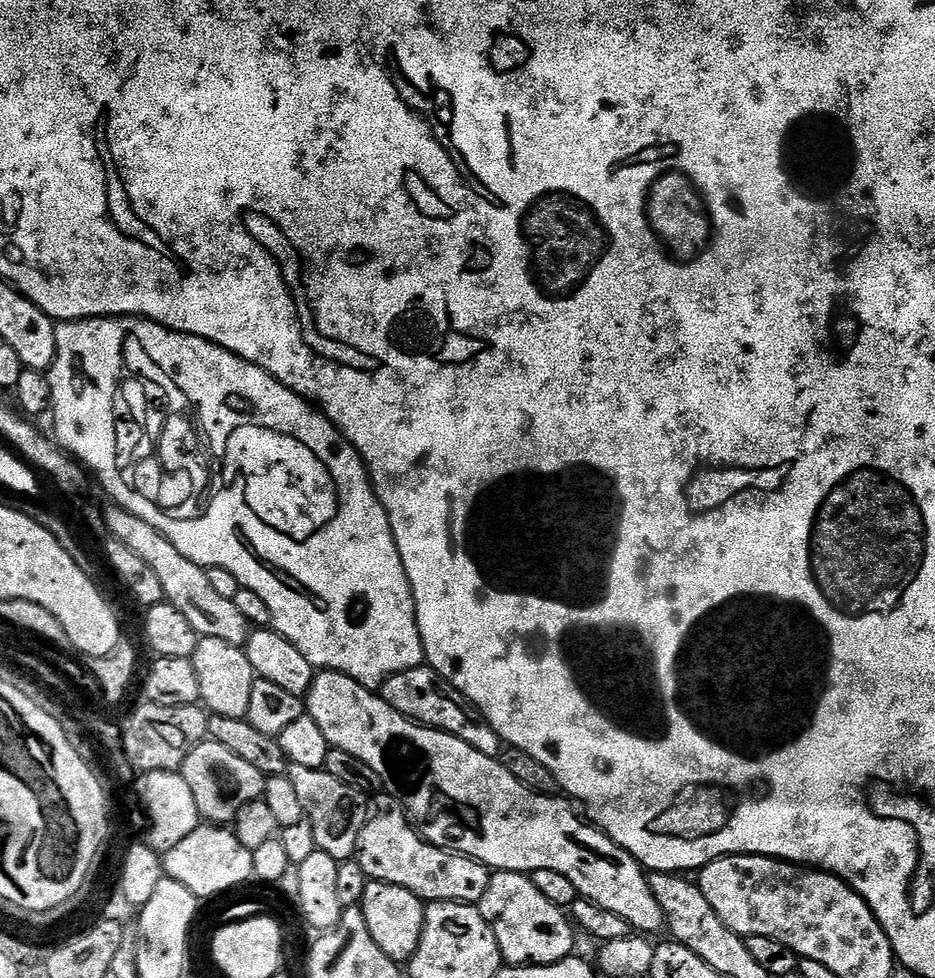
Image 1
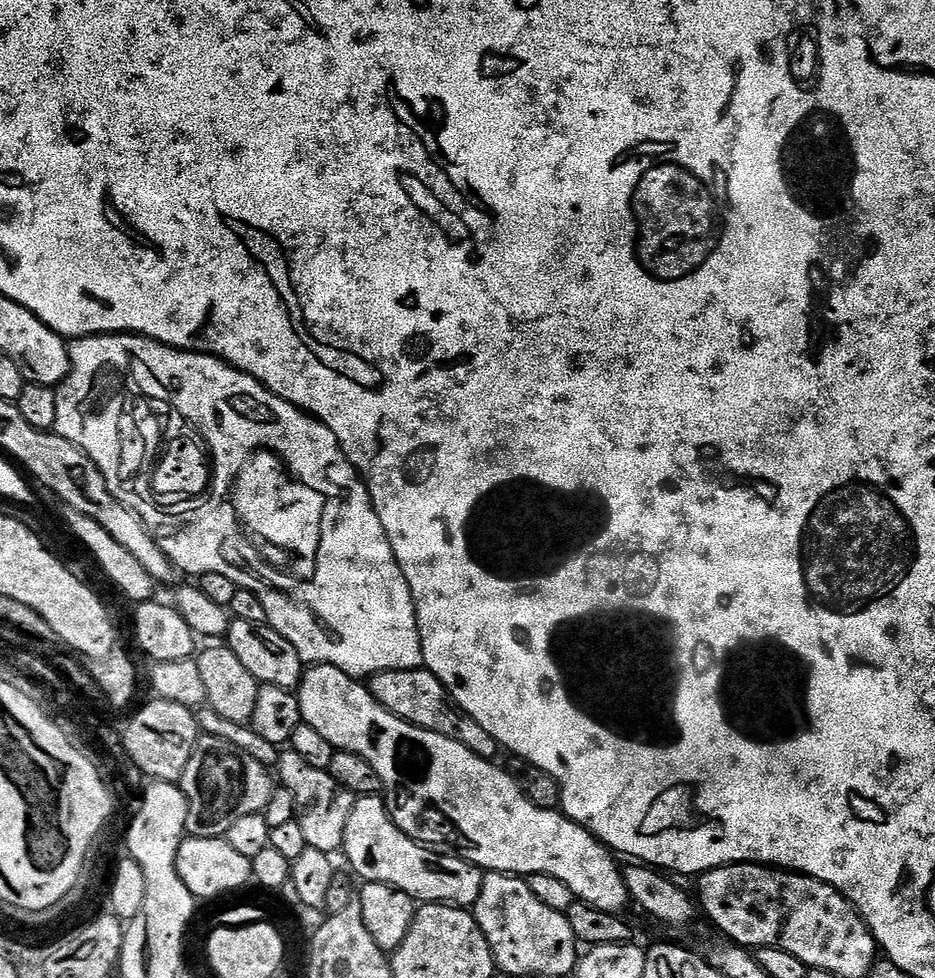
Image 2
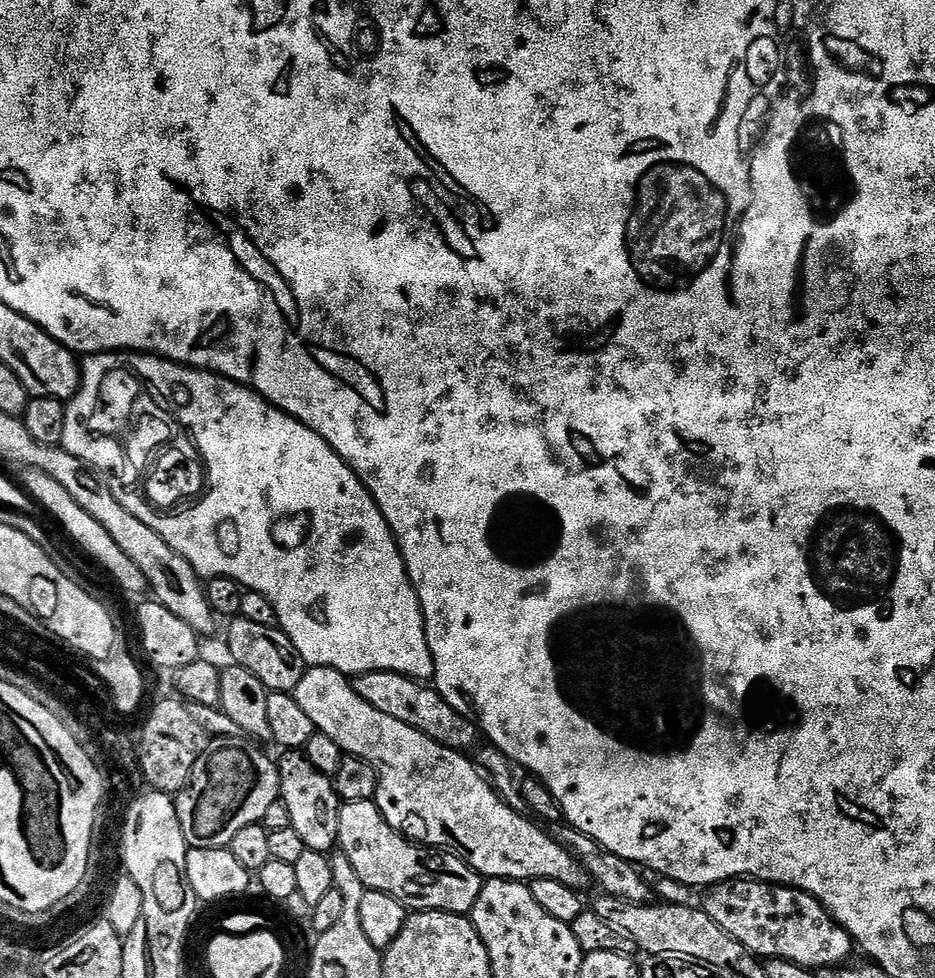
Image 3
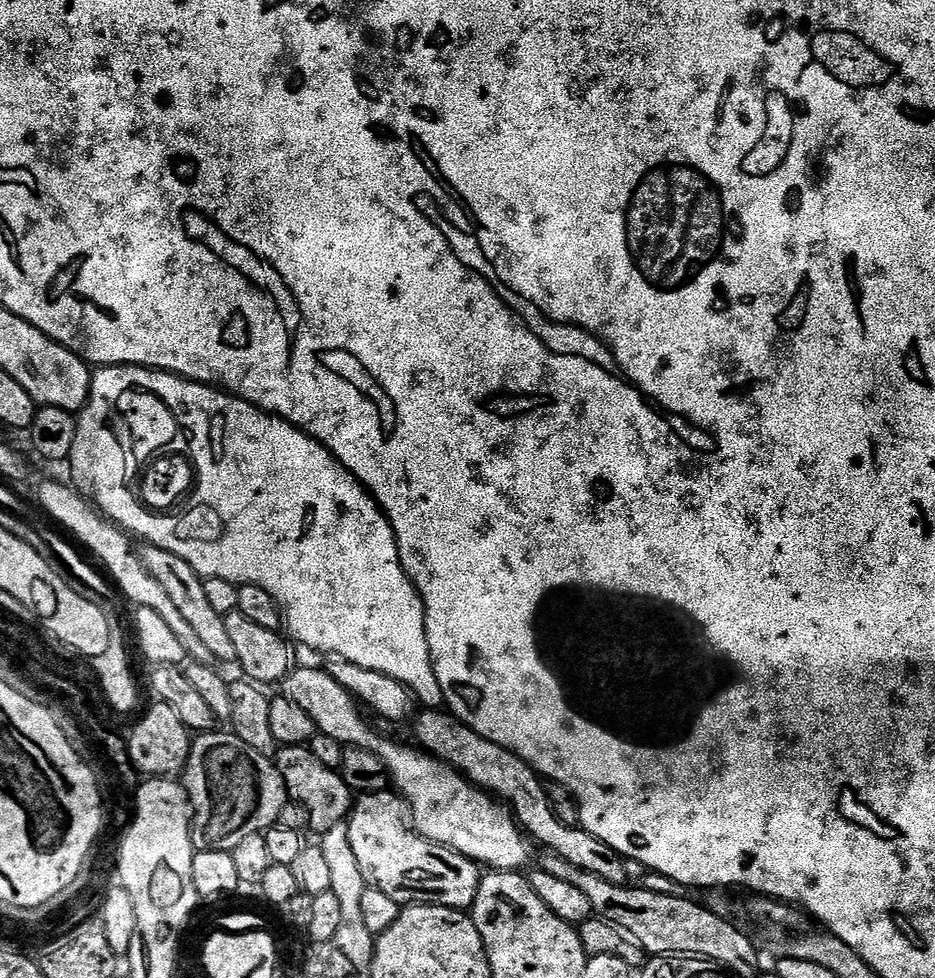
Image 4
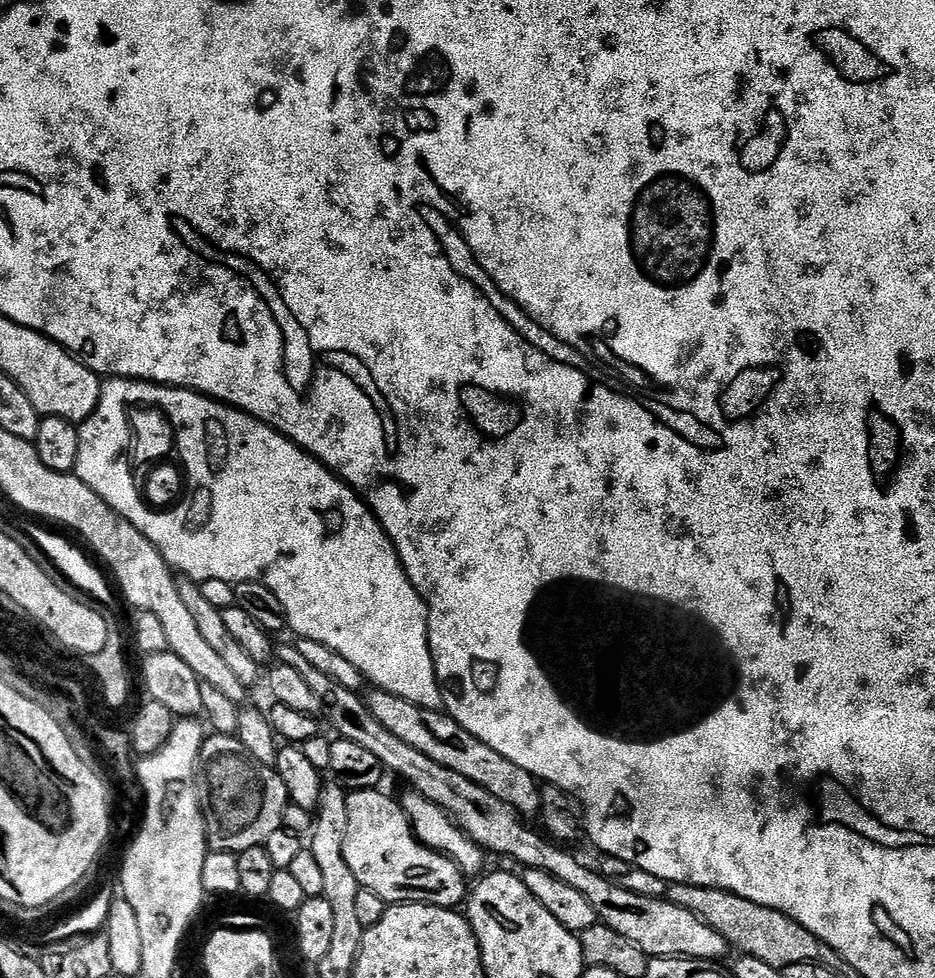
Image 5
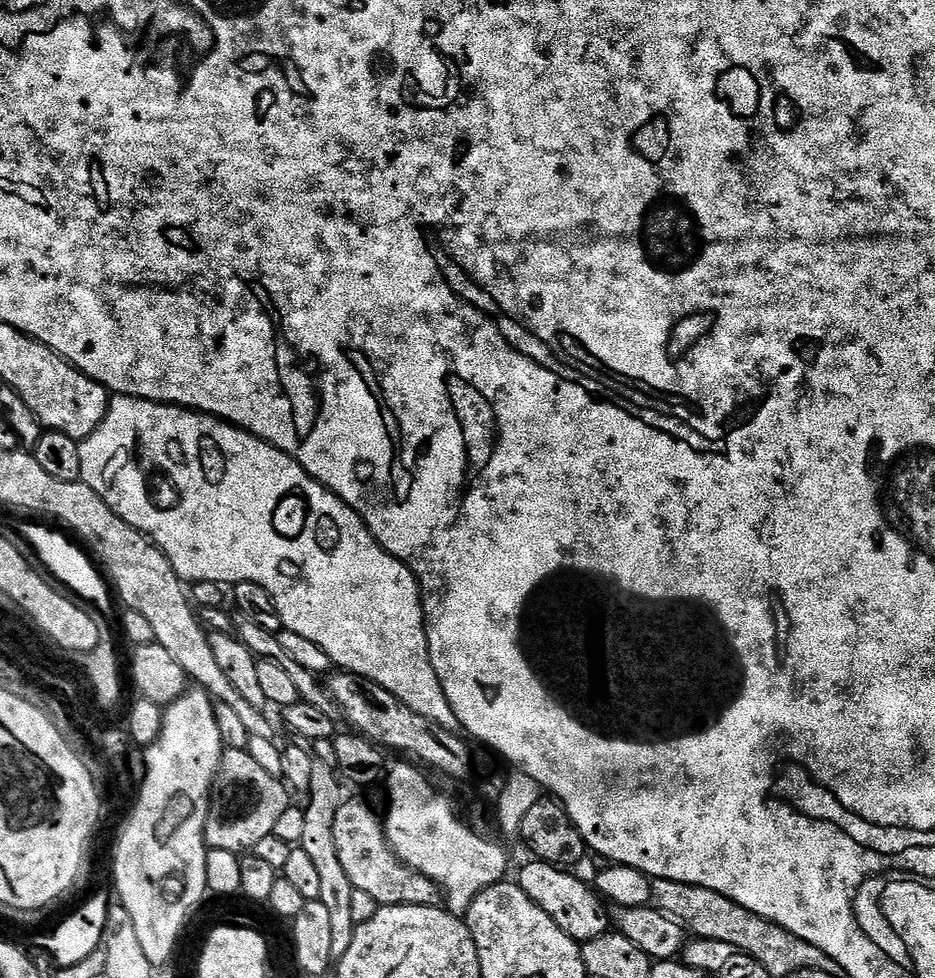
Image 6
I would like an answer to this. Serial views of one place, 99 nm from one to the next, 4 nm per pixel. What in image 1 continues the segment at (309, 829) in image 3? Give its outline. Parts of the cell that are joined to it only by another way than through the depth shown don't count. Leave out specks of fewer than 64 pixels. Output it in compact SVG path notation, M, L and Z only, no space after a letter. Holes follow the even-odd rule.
M293 764L286 775L298 794L298 802L302 802L302 810L314 834L317 849L330 854L330 858L334 858L337 862L353 859L356 854L358 819L356 820L357 797L352 789L342 786L338 778L334 778L323 768Z

